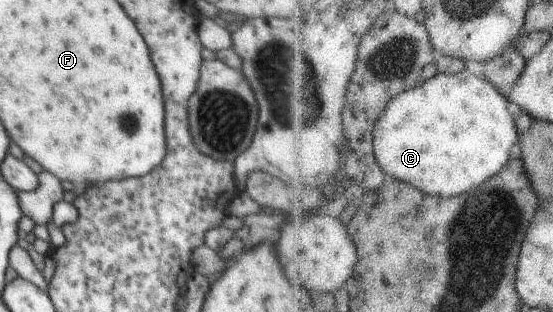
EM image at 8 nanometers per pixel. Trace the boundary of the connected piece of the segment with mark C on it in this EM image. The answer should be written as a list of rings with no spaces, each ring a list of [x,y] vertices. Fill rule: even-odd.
[[[465,69],[459,72],[459,74],[439,73],[425,82],[425,84],[418,85],[393,98],[391,104],[387,106],[385,114],[379,118],[379,122],[375,126],[375,154],[377,154],[379,164],[383,166],[383,170],[385,170],[390,179],[399,179],[403,182],[408,182],[415,186],[415,188],[424,190],[435,196],[453,198],[453,196],[467,194],[473,188],[479,188],[481,184],[491,180],[491,178],[495,178],[497,174],[501,174],[507,168],[507,164],[511,162],[511,158],[516,155],[513,148],[516,147],[515,144],[517,142],[520,142],[520,137],[519,126],[517,126],[517,120],[515,120],[515,116],[511,112],[511,99],[508,95],[504,95],[502,89],[489,81],[486,76],[483,78],[483,76],[477,76],[475,72]]]

